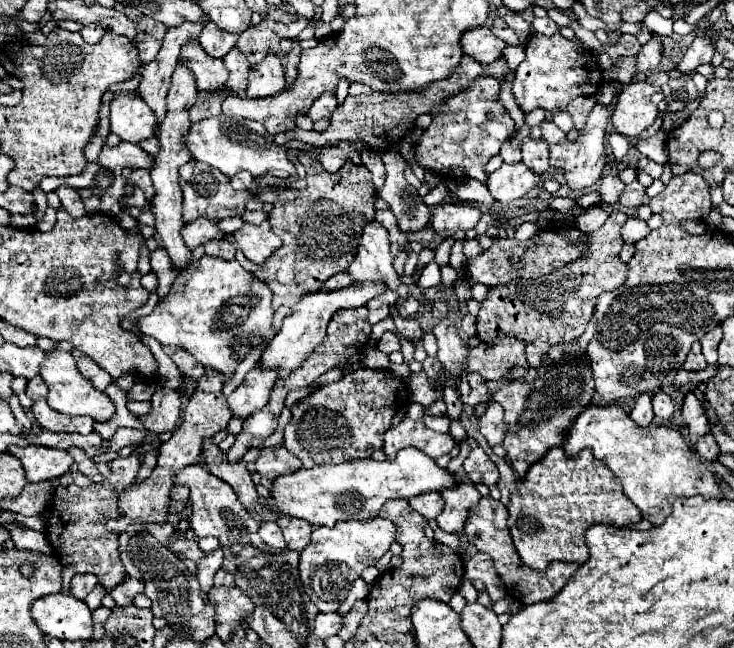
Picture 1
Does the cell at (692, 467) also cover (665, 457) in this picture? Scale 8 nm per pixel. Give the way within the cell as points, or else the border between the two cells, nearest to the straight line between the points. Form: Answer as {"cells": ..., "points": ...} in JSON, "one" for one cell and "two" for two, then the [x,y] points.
{"cells":"one","points":[[679,461]]}

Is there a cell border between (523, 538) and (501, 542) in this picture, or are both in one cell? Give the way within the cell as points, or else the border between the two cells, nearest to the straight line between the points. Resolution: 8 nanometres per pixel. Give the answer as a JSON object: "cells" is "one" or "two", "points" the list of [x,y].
{"cells":"two","points":[[507,507],[509,512],[508,528],[510,529],[517,553],[526,566],[540,572],[545,572],[557,561],[574,563],[579,567]]}

